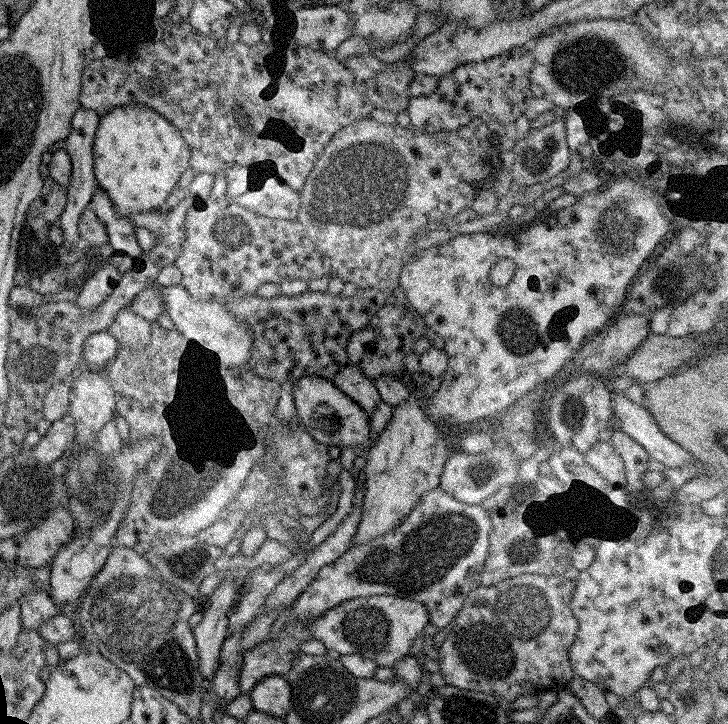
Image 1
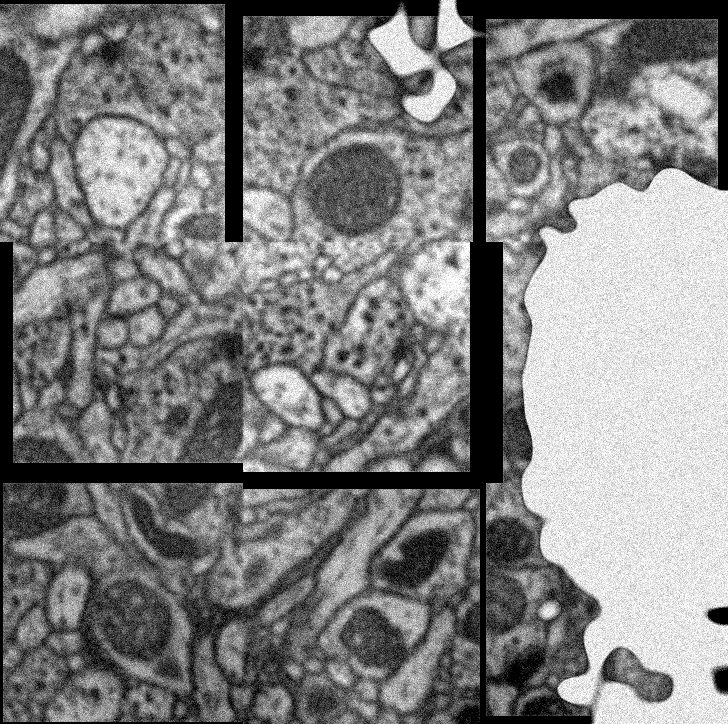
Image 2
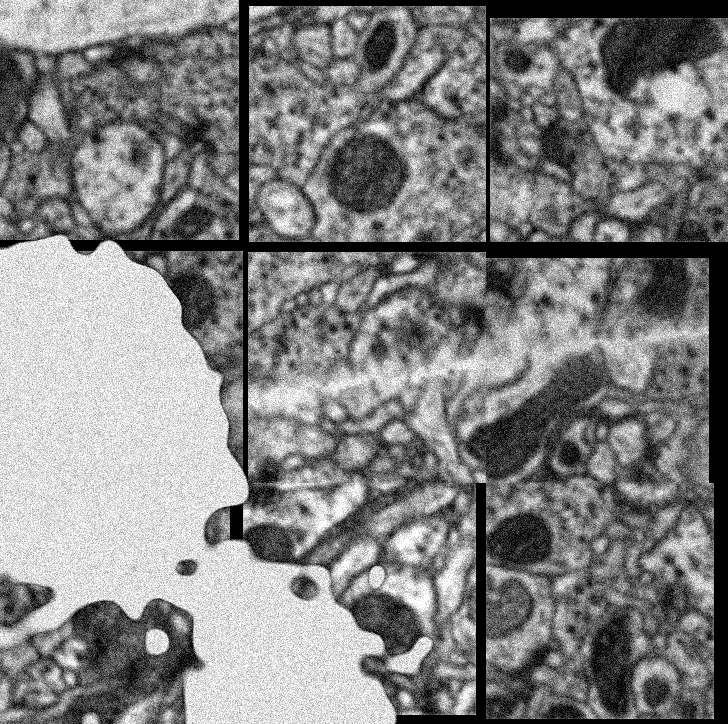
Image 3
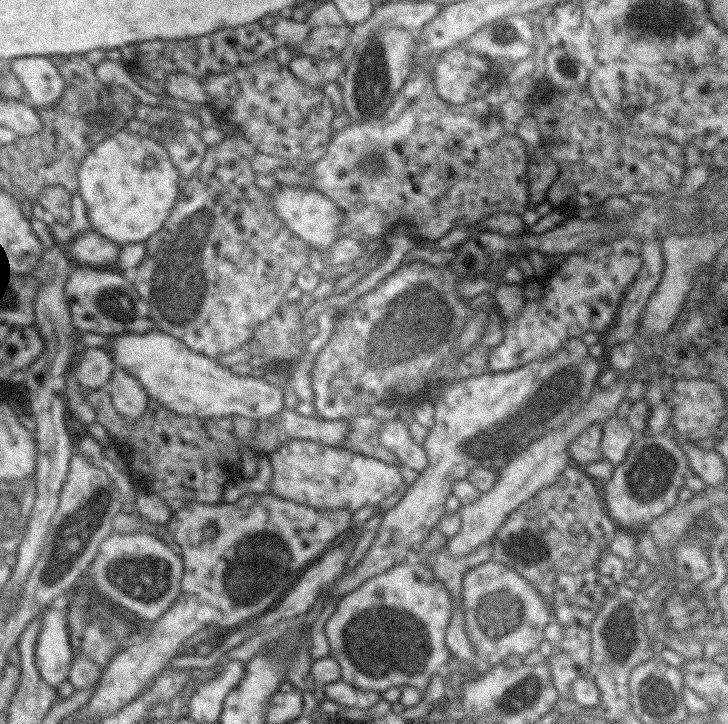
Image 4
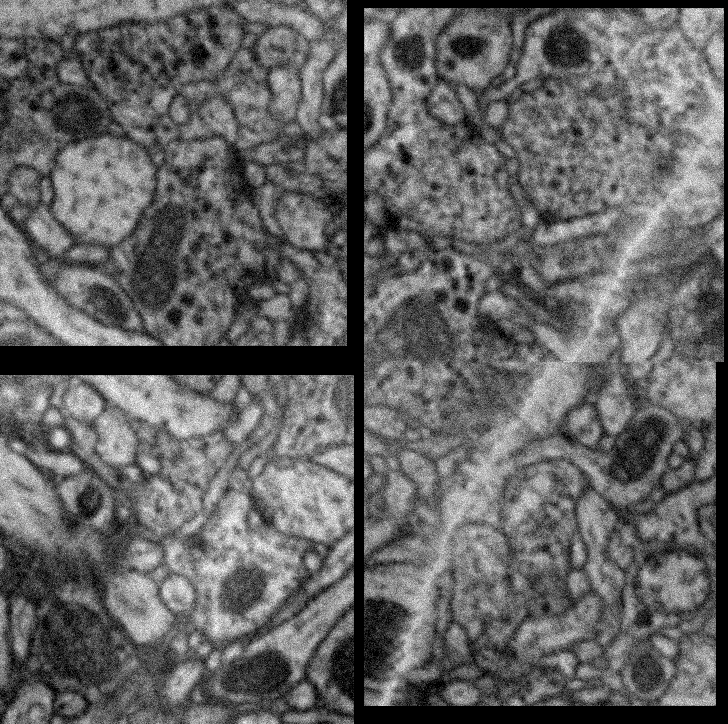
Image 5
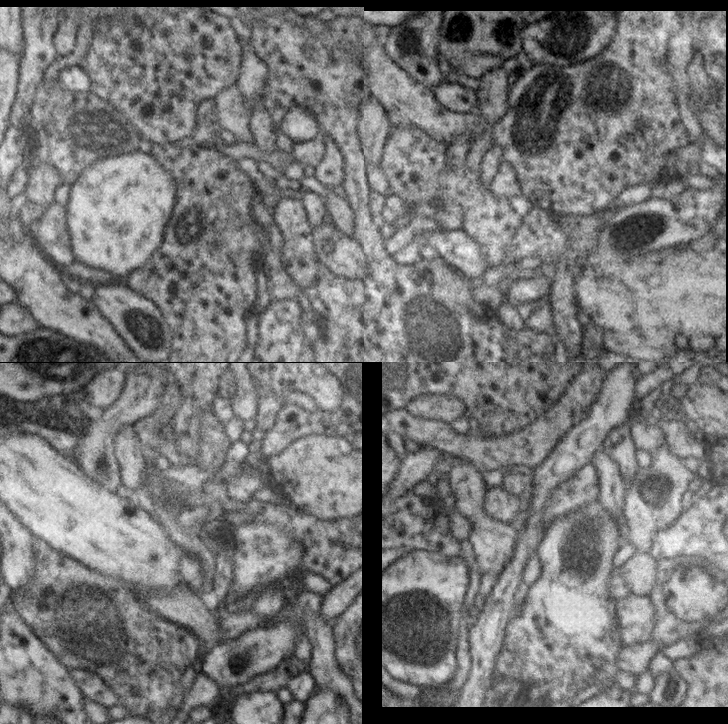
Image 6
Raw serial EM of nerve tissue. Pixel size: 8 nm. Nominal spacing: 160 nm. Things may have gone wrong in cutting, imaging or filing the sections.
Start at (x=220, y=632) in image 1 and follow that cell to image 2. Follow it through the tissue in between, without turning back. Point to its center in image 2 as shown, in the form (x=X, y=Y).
(x=210, y=689)

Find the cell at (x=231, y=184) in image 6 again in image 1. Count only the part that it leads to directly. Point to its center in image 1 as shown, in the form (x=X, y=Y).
(x=228, y=252)

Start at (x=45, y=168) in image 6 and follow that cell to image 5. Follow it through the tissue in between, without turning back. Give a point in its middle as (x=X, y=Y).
(x=22, y=182)

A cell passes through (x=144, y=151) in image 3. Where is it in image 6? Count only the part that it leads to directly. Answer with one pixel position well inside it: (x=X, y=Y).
(x=116, y=212)

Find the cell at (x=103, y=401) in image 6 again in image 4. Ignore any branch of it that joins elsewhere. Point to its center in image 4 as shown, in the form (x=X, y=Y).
(x=94, y=371)

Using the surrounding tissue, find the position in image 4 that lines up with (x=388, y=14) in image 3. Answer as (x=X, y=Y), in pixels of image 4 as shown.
(x=391, y=8)

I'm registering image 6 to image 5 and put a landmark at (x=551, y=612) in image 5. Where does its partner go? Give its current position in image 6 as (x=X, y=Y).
(x=576, y=624)

